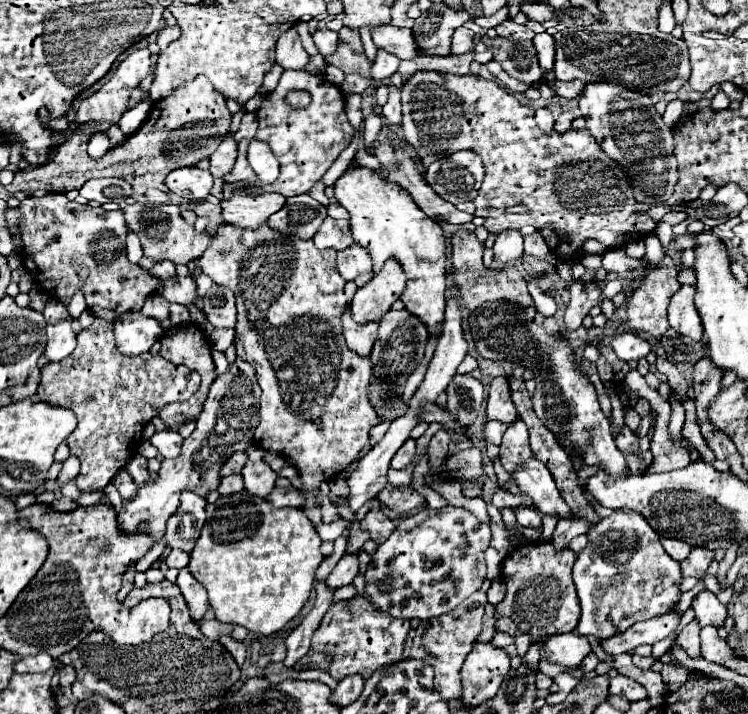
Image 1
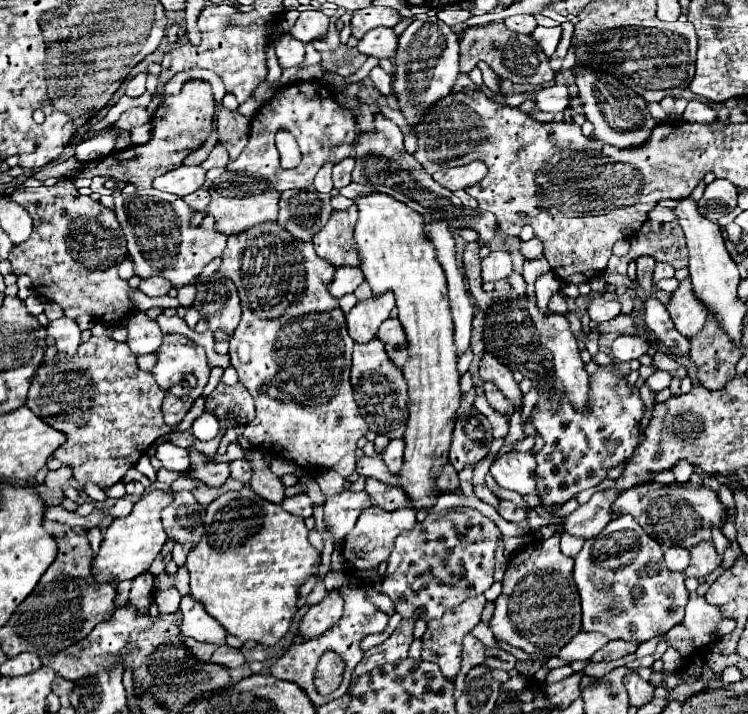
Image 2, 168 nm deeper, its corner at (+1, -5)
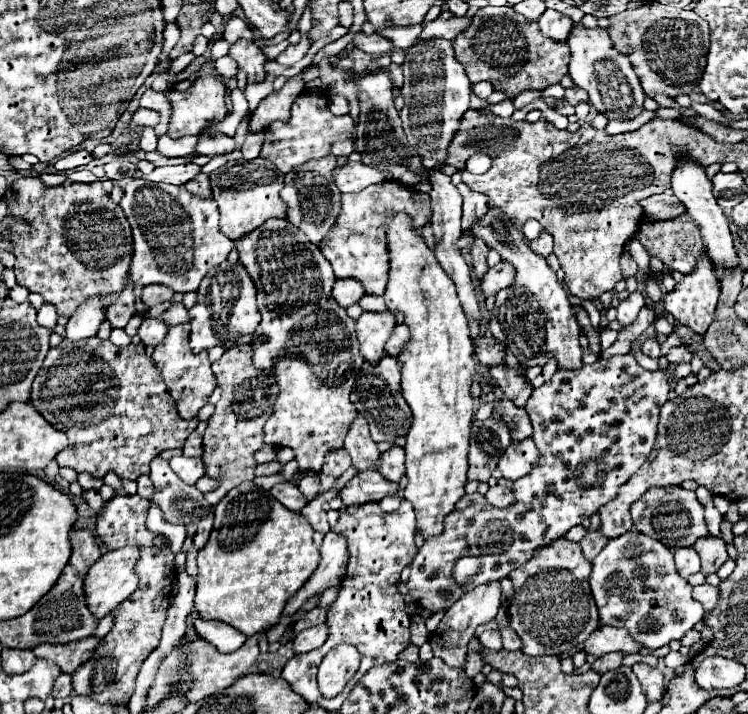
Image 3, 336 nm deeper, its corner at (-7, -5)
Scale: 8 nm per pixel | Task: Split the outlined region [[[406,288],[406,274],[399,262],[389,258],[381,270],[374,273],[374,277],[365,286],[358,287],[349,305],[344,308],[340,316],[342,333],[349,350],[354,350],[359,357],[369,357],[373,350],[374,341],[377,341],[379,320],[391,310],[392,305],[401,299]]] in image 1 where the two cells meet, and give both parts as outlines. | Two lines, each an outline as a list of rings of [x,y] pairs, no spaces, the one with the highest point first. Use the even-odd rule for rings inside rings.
[[[389,258],[381,270],[365,286],[358,287],[349,301],[352,317],[356,322],[379,321],[406,288],[406,274],[399,262]]]
[[[347,305],[340,316],[340,323],[348,349],[354,350],[359,357],[369,357],[374,341],[377,341],[379,321],[360,324],[354,320],[350,307]]]

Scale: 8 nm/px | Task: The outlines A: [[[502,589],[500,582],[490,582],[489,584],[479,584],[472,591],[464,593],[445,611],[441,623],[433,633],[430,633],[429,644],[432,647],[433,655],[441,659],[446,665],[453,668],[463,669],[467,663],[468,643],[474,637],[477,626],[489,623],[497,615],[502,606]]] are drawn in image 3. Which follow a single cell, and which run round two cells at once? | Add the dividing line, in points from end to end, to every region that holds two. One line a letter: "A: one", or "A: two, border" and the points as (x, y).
A: one

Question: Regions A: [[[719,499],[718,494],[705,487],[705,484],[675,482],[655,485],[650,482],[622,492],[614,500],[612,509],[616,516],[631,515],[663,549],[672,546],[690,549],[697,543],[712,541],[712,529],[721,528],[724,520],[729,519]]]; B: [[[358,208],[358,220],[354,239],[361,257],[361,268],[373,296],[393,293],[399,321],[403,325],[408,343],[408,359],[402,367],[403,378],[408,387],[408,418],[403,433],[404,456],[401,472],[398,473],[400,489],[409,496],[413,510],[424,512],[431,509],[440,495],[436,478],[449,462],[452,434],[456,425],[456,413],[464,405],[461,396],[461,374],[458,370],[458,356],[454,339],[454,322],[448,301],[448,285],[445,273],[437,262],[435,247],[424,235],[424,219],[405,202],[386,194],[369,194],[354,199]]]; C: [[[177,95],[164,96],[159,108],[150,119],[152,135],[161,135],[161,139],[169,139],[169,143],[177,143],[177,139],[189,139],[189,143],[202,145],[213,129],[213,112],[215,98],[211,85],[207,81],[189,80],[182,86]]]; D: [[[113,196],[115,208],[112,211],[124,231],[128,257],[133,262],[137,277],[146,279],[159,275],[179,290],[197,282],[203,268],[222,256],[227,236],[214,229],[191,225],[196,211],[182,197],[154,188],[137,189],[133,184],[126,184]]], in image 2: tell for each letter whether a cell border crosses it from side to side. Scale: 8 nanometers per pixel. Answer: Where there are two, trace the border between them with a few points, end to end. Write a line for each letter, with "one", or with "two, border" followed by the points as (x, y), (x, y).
A: one
B: one
C: one
D: one

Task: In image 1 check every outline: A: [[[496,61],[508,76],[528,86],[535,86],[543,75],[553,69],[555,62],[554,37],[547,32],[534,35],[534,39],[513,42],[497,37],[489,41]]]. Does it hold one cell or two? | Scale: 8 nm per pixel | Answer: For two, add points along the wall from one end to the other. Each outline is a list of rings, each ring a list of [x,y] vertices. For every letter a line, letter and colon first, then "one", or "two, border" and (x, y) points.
A: two, border (530, 41), (533, 43), (537, 62), (543, 74)

